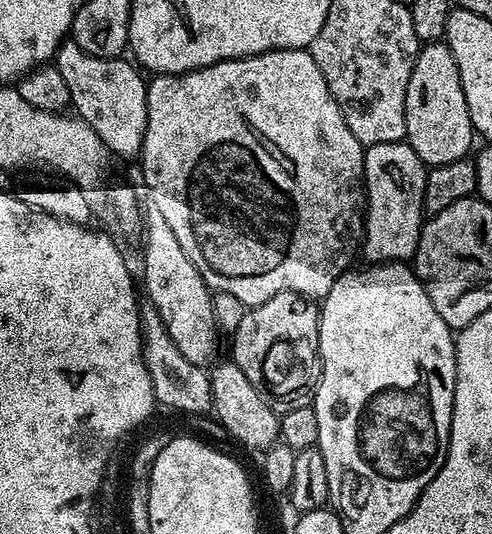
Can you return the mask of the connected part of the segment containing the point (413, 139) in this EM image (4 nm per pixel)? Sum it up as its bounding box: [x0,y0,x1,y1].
[406,42,474,166]

